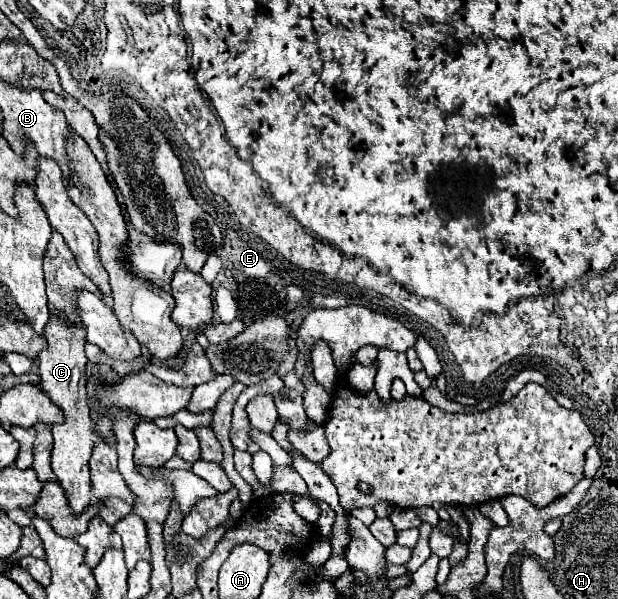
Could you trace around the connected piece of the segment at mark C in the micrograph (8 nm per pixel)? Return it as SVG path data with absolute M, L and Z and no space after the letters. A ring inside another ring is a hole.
M56 314L50 316L48 326L44 328L44 338L48 340L48 350L40 352L38 368L40 368L40 388L50 396L50 400L60 406L64 414L64 422L52 426L52 470L58 476L60 486L64 488L68 502L76 514L80 514L90 504L90 466L88 460L92 456L94 448L94 432L92 432L92 420L90 420L90 408L88 408L88 396L86 396L86 354L84 354L84 326L78 324L66 324L56 318Z

